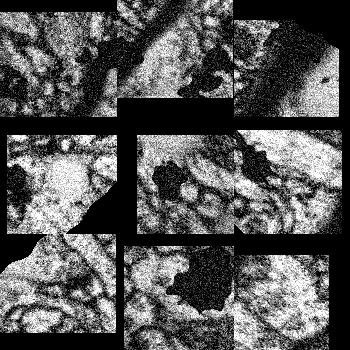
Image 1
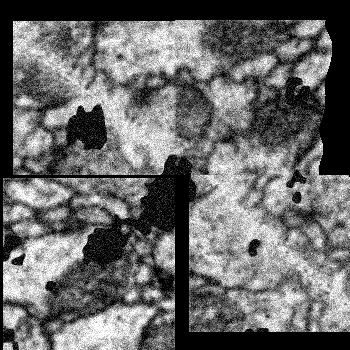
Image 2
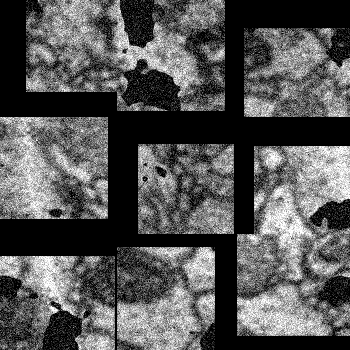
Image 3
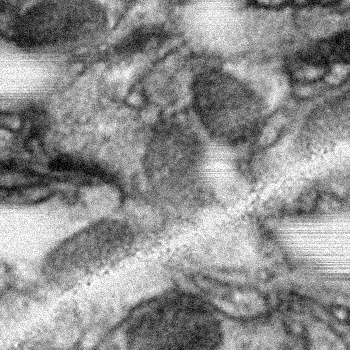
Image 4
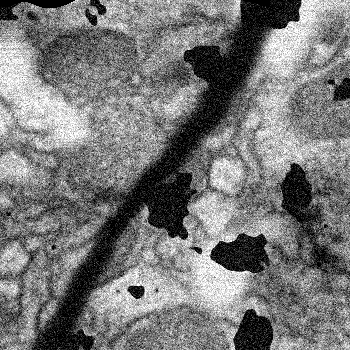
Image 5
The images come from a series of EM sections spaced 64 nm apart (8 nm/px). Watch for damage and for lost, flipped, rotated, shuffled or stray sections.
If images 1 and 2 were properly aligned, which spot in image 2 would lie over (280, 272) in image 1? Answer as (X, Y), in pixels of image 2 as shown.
(212, 97)

